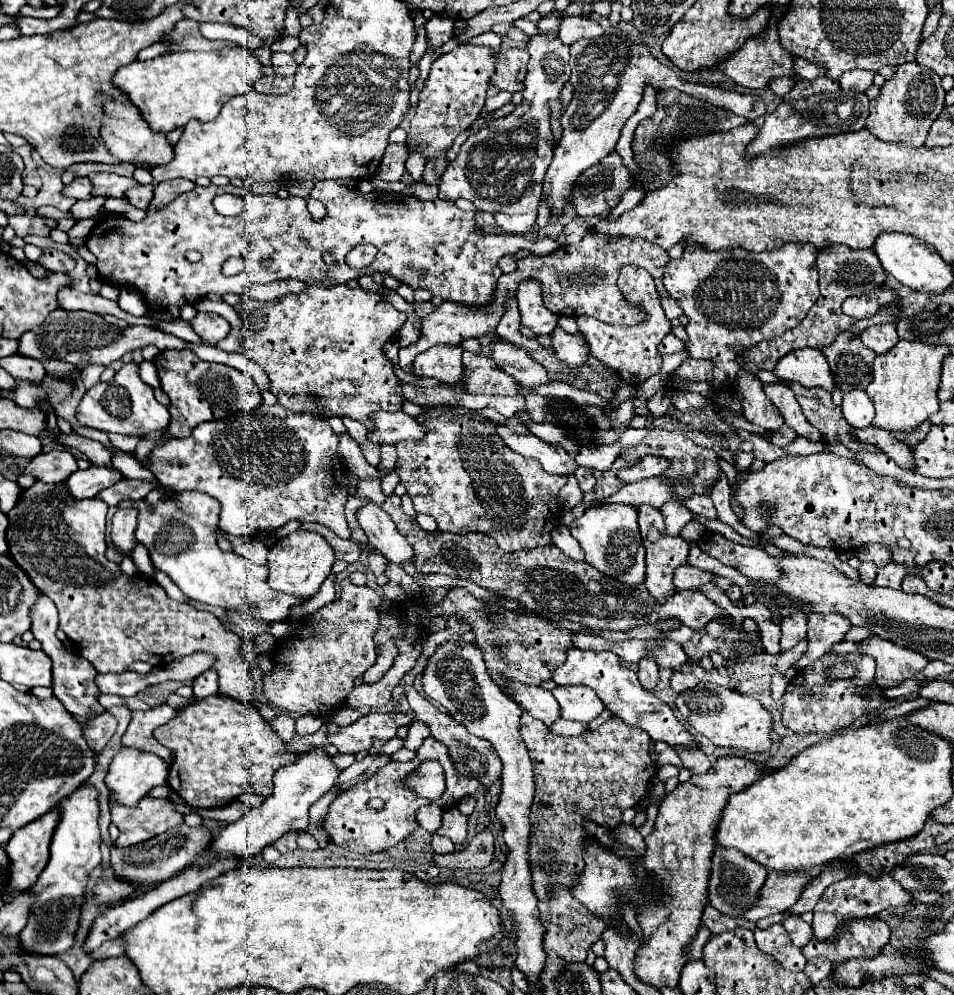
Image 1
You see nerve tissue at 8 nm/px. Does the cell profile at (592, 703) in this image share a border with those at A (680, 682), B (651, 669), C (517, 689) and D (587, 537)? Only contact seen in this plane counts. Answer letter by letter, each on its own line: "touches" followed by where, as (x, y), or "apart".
A: apart
B: apart
C: touches (557, 703)
D: apart

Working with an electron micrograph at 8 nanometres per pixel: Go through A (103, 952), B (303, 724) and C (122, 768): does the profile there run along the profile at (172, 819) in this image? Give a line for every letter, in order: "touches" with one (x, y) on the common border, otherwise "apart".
A: apart
B: apart
C: touches (128, 805)

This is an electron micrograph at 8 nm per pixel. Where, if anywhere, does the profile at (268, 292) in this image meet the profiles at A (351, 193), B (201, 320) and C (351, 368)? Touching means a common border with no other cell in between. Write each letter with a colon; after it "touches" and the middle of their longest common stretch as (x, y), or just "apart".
A: touches (274, 281)
B: apart
C: touches (277, 298)

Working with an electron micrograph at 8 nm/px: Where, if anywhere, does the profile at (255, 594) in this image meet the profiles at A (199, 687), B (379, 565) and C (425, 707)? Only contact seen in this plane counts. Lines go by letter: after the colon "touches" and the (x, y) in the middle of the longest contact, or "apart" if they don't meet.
A: apart
B: apart
C: apart

